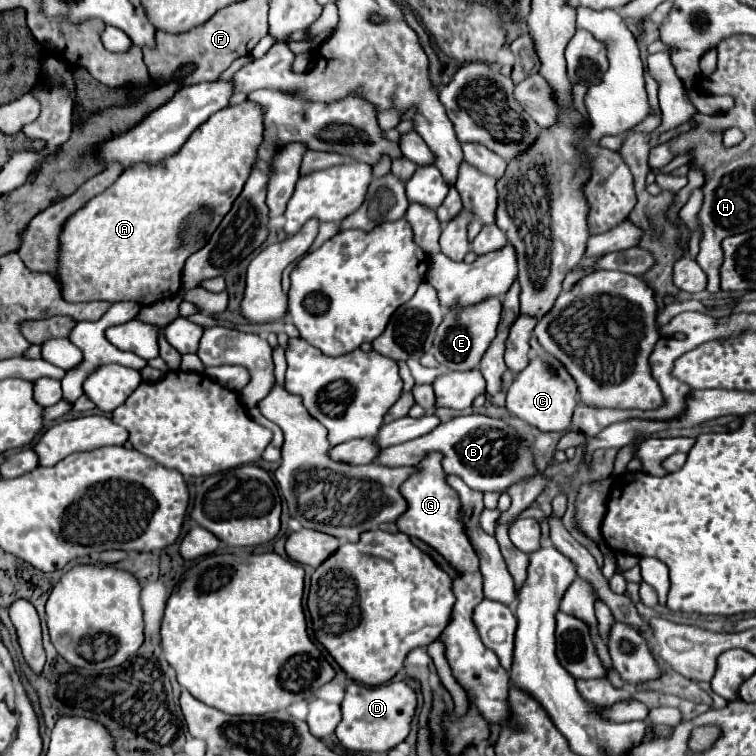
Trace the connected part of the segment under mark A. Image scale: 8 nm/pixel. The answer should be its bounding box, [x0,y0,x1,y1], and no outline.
[60,100,264,306]

